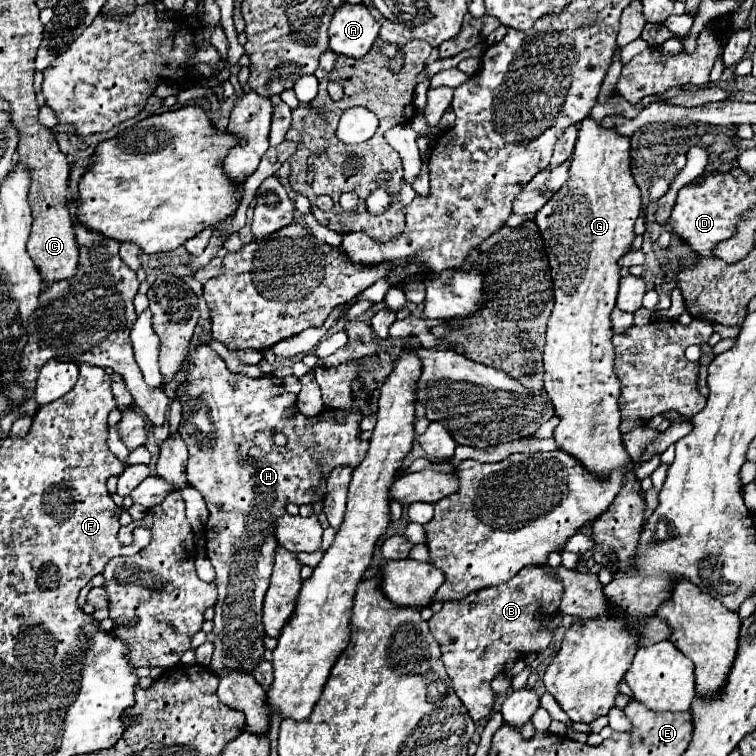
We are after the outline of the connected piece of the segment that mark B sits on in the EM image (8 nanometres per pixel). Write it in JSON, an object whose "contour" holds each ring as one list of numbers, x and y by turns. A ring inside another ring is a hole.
{"contour":[[526,566,510,578,510,582,478,590,460,602,444,602,442,610,428,620,430,632,440,644,442,662,452,680,454,692,474,720,492,712,494,692,490,682,502,672,504,662,548,648,552,636,544,634,544,630,536,630,536,618,532,618,532,614,536,614,536,606,540,606,540,602,558,610,560,598,560,582,552,582,540,566]]}

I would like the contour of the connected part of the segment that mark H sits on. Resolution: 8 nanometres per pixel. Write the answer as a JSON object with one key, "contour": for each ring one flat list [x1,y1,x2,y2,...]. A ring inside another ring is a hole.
{"contour":[[206,334,198,336,198,344,190,350,184,374,186,380,176,388,176,398,182,404,180,436,188,446,188,482,206,500,210,510,204,536,206,536,206,556,214,566,218,588,218,604,214,616,214,656,210,670,220,672,222,668,252,672,252,666,264,654,264,626,262,626,262,600,268,590,268,578,272,574,272,558,278,546,274,522,286,512,286,504,314,504,326,496,326,478,336,466,356,468,366,450,368,442,360,440,360,410,354,406,344,410,344,422,336,420,336,408,324,408,318,416,308,418,296,412,296,394,288,392,284,384,278,384,274,374,250,378,228,370,222,356,218,356,208,344],[294,408,292,416,286,416],[282,432,288,442,278,448,274,444,274,434]]}

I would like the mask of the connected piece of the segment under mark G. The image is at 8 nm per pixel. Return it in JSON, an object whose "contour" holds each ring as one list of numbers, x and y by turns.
{"contour":[[584,118,582,124,580,124,580,132,578,132,578,140,576,140,576,146,574,146,574,158,572,158,572,170,570,170,570,180,566,186,562,186,554,196,552,200,546,202,546,206,540,208,540,212,536,214,536,224,540,228,540,234,544,238,544,246,548,250,548,260,550,260,550,270,552,270,552,278,554,278,554,294,556,294,556,304,554,304,554,310,550,314,550,320,548,320,548,330,546,330,546,346,544,346,544,390,550,398,550,402,554,404,554,412,556,416,560,418,560,424,556,426,554,430,554,440,556,444,568,452,570,456,574,456,594,478,598,480,608,480,610,474,614,470,624,470,624,482,622,482,622,488,620,492,616,494,614,502,590,524,590,538,594,540,594,562,600,564,602,568,610,568,614,574,616,572,622,572,626,568,632,568,636,564,636,548,638,548,638,538,640,538,640,532,642,532,642,526,644,526,644,510,646,510,646,502,644,502,644,496,642,496,642,488,640,488,640,482,634,474,634,462,630,460,626,448,624,448,624,442,622,442,622,434,618,430,620,426,620,406,618,406,618,398,620,398,620,380,616,376,616,370,614,370,614,344,612,344,612,320,610,320,610,312,616,304,616,294,618,294,618,282,620,282,620,264,618,260,630,250,632,246,632,240,636,238,634,234,634,222,636,218,640,216,640,188,636,186,632,174,630,174,630,140,628,138,620,138,620,134,616,134,614,130,604,130,598,122,594,122,592,118]]}

